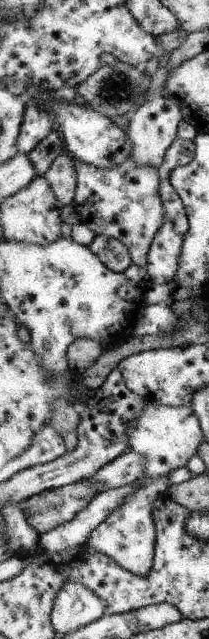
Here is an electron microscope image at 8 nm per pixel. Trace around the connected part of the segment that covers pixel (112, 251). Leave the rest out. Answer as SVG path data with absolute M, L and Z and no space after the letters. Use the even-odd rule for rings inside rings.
M106 234L98 235L90 247L112 271L124 273L134 264L130 249L115 237Z

